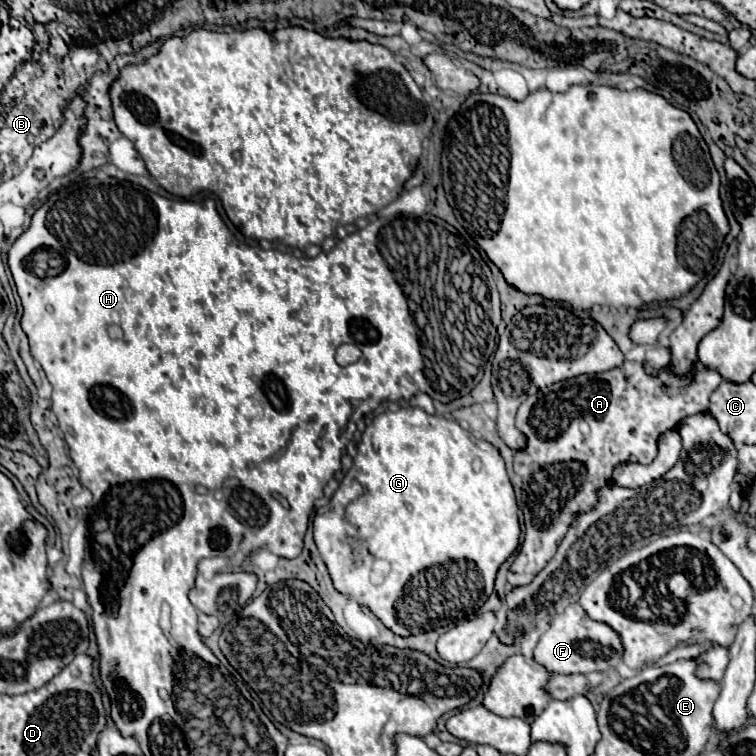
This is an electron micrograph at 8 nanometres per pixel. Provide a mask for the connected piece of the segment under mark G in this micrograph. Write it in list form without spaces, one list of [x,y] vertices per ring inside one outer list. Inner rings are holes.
[[[399,408],[395,412],[385,410],[381,414],[377,414],[371,424],[367,424],[361,442],[357,446],[357,456],[353,458],[353,466],[347,470],[345,478],[341,480],[339,488],[335,490],[331,502],[327,504],[327,510],[321,510],[315,520],[313,520],[313,530],[315,530],[315,544],[329,568],[329,574],[333,578],[333,584],[339,592],[353,596],[359,604],[365,604],[389,630],[393,630],[399,636],[411,636],[411,634],[421,634],[421,632],[429,632],[429,630],[437,630],[437,628],[445,628],[449,626],[451,620],[457,618],[459,612],[469,612],[473,614],[475,610],[479,610],[483,606],[483,602],[489,598],[489,594],[493,592],[493,580],[496,578],[499,566],[515,552],[517,544],[519,544],[519,516],[517,516],[517,502],[515,502],[515,492],[513,486],[509,482],[507,470],[505,470],[505,462],[499,454],[499,450],[485,442],[485,440],[477,440],[473,438],[467,430],[463,430],[455,420],[447,420],[443,416],[433,416],[427,414],[421,408]],[[347,536],[361,536],[363,540],[367,540],[369,552],[365,552],[363,556],[355,556],[351,552],[351,546],[347,546]],[[453,556],[469,556],[469,560],[453,560]]]

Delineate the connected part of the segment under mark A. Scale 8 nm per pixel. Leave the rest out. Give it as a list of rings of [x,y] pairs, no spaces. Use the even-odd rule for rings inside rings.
[[[625,360],[623,366],[613,370],[569,378],[529,396],[517,412],[517,428],[527,436],[527,448],[519,452],[515,460],[515,472],[523,478],[523,518],[527,530],[521,550],[507,572],[507,582],[511,586],[529,584],[555,556],[555,550],[561,544],[573,516],[589,510],[597,502],[597,490],[609,484],[615,464],[649,464],[657,456],[657,438],[675,428],[685,416],[705,412],[709,408],[711,392],[721,382],[721,374],[705,368],[703,364],[697,364],[695,372],[687,376],[677,376],[671,368],[661,368],[659,374],[647,374],[643,362]],[[533,506],[549,506],[549,514],[541,520],[541,514],[533,512]]]

